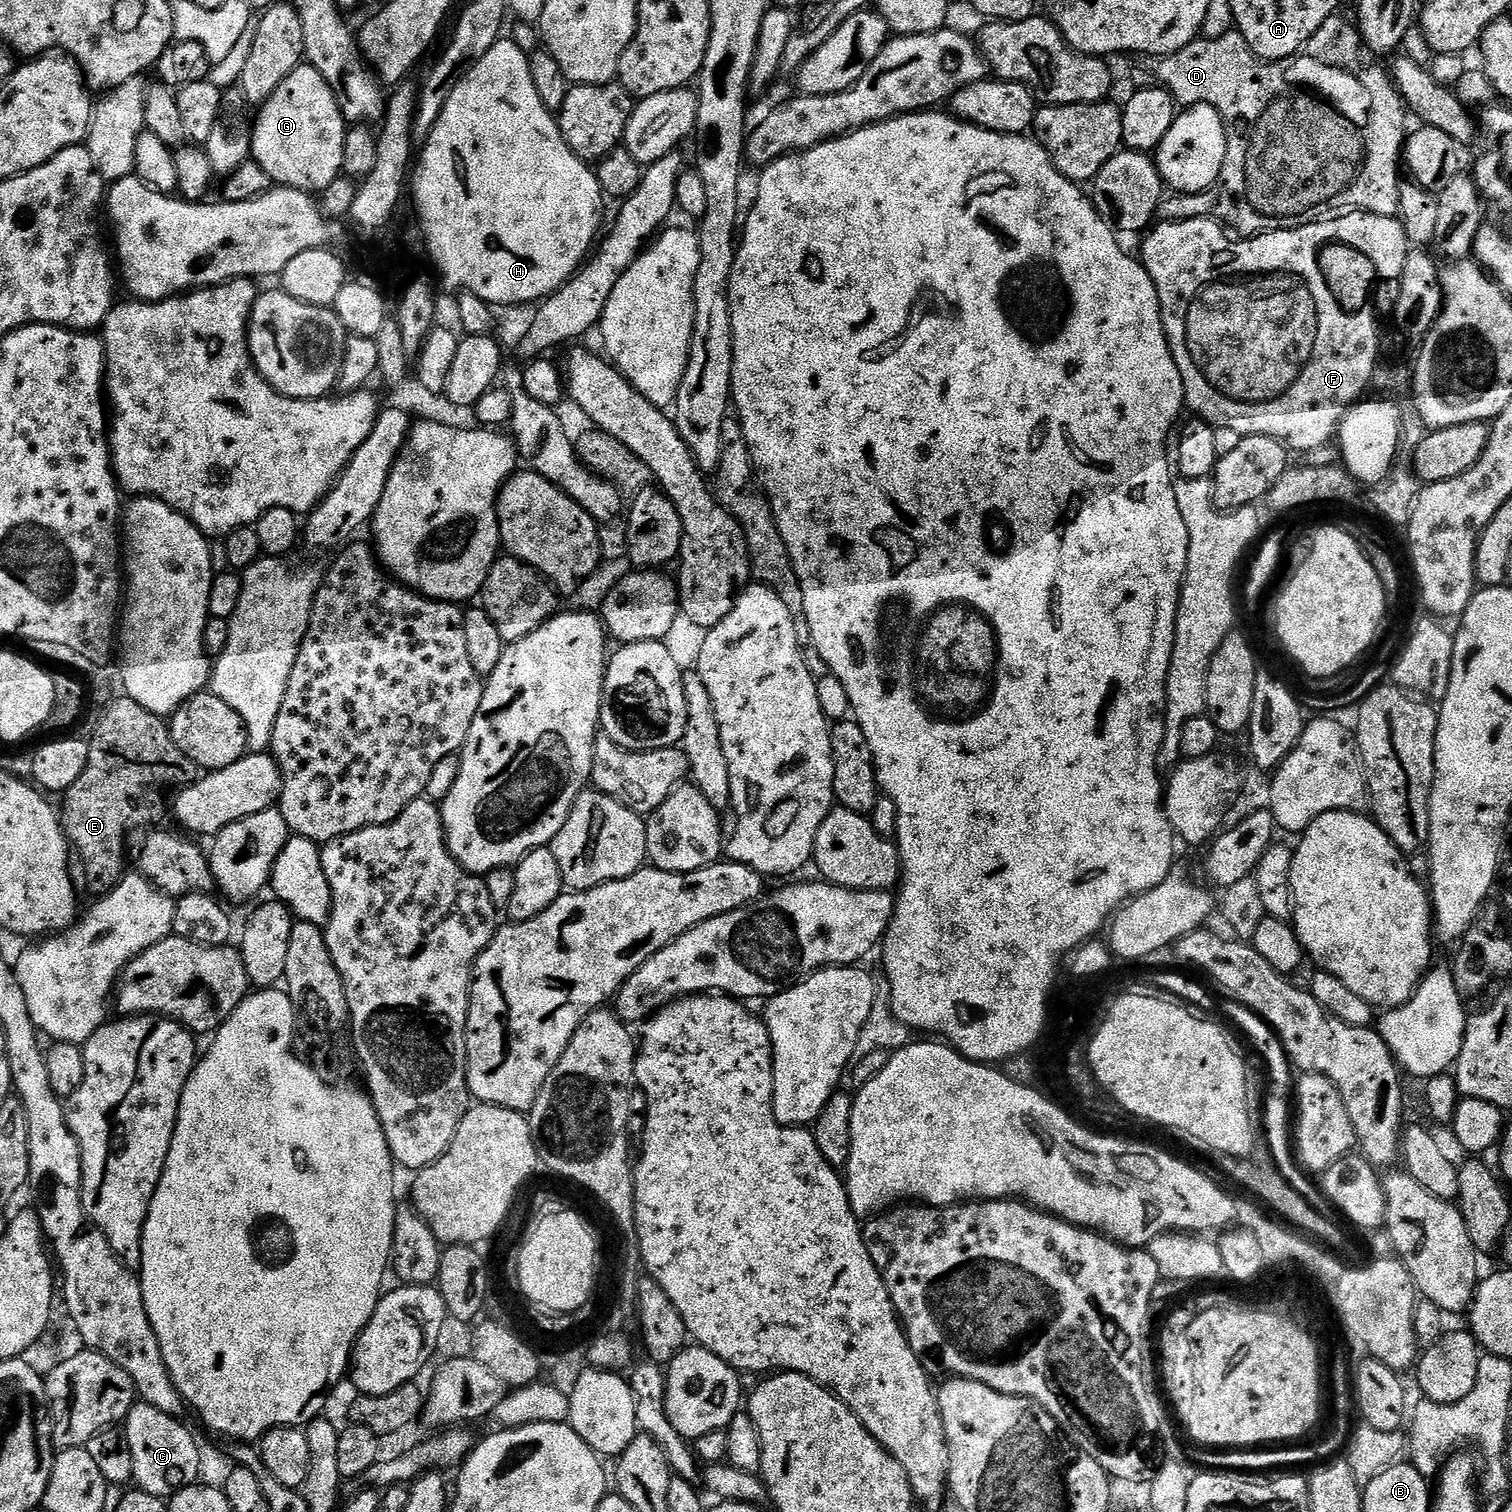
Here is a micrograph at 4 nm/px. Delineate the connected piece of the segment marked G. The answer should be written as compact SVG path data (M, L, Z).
M304 62L259 107L252 126L251 159L266 170L273 185L321 194L342 176L346 121L326 78Z

